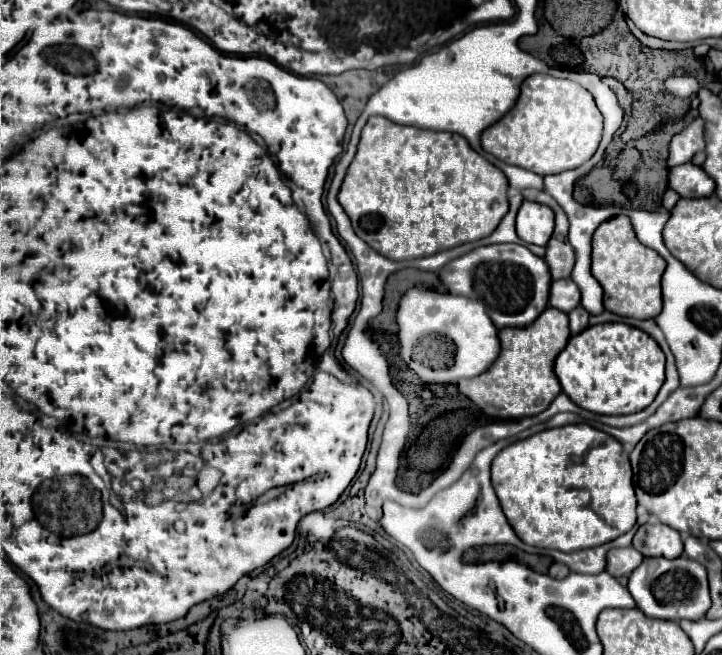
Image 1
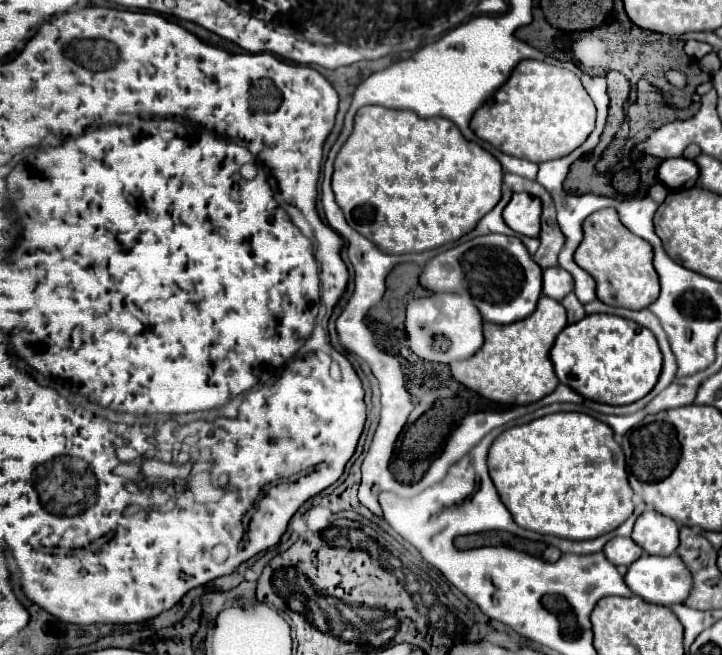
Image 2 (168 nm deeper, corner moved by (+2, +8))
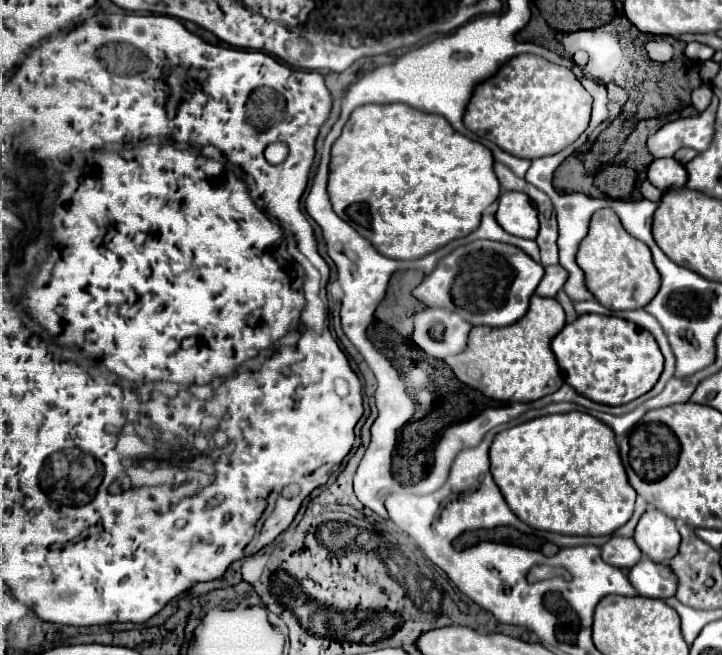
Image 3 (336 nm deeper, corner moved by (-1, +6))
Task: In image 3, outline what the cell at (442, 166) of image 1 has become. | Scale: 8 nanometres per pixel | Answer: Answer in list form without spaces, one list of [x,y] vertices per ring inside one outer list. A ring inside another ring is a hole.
[[[366,104],[352,112],[332,146],[328,192],[334,212],[368,238],[380,254],[394,260],[414,260],[474,232],[482,212],[498,198],[500,182],[494,174],[492,152],[458,134],[446,118],[424,114],[408,104]]]

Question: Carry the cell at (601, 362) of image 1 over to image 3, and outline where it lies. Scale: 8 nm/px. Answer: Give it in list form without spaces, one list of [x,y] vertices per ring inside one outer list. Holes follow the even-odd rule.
[[[582,314],[552,340],[560,372],[578,394],[608,406],[628,404],[646,394],[664,370],[662,352],[648,330],[630,320],[600,314]]]

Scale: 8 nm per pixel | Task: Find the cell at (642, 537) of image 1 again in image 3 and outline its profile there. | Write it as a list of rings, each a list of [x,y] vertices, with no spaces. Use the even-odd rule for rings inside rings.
[[[646,510],[640,518],[634,540],[638,548],[654,562],[668,562],[678,554],[680,534],[672,518],[662,514],[660,510]]]

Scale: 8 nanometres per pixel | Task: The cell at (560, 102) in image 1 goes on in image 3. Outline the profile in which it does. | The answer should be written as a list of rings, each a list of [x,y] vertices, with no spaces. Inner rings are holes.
[[[520,54],[508,60],[494,78],[476,86],[466,108],[464,124],[512,156],[534,160],[546,154],[558,154],[576,142],[588,128],[590,110],[592,98],[570,68],[534,54]]]

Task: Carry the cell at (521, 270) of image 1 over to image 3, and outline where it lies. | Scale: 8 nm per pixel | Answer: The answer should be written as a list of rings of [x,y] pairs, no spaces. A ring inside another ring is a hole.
[[[474,240],[452,250],[420,286],[414,296],[426,306],[442,306],[458,312],[472,326],[510,326],[518,322],[534,296],[538,282],[542,282],[544,268],[534,262],[524,250],[504,242]]]

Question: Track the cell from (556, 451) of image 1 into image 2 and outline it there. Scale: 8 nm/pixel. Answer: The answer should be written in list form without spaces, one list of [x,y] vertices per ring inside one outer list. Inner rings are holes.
[[[557,412],[503,430],[487,462],[501,502],[525,530],[589,540],[615,530],[633,512],[623,450],[613,440],[611,428],[587,414]]]

